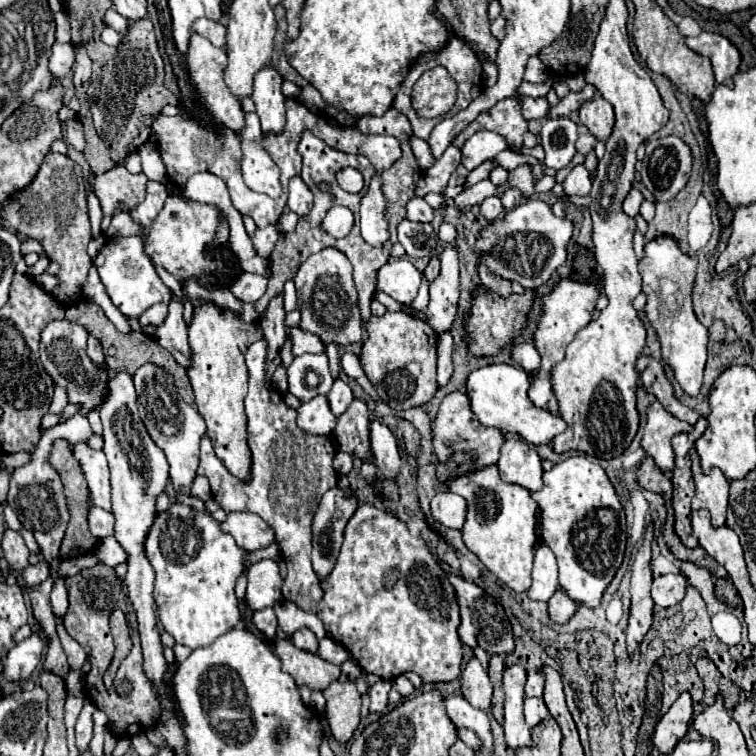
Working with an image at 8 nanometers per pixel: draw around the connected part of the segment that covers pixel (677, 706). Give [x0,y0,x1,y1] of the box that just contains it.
[654,693,692,753]

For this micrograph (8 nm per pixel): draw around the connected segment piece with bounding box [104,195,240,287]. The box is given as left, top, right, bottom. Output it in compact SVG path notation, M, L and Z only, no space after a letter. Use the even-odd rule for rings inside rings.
M168 195L162 211L150 223L148 233L144 233L144 227L136 219L132 219L130 213L118 213L112 217L112 223L104 231L104 235L106 237L138 235L144 241L144 251L152 259L152 263L174 275L178 283L194 279L202 287L214 287L214 285L230 287L230 283L234 281L234 269L240 269L240 261L230 249L230 243L226 241L214 249L208 249L208 245L216 237L216 227L220 219L222 213L216 205L190 201L180 195Z

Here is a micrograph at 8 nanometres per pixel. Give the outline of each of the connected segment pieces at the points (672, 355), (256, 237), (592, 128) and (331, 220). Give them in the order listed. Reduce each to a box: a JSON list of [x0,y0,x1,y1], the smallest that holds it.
[[638,237,708,397],[252,225,280,259],[580,95,614,141],[322,207,354,237]]

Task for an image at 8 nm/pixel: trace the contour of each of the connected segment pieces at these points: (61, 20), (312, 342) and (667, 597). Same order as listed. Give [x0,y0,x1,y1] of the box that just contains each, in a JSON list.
[[54,11,70,43],[288,327,324,357],[652,573,686,609]]

